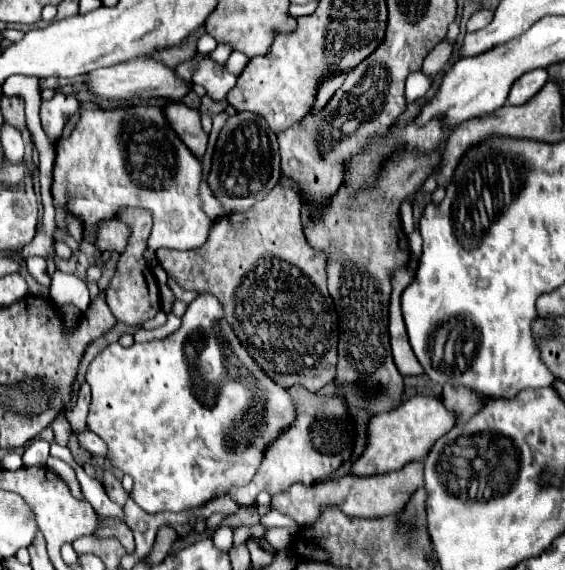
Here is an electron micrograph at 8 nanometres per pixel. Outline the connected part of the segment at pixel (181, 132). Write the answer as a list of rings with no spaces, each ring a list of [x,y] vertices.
[[[169,102],[163,106],[163,114],[175,134],[183,140],[183,144],[195,154],[203,156],[207,146],[207,134],[201,128],[201,116],[197,110],[187,108],[179,102]]]

